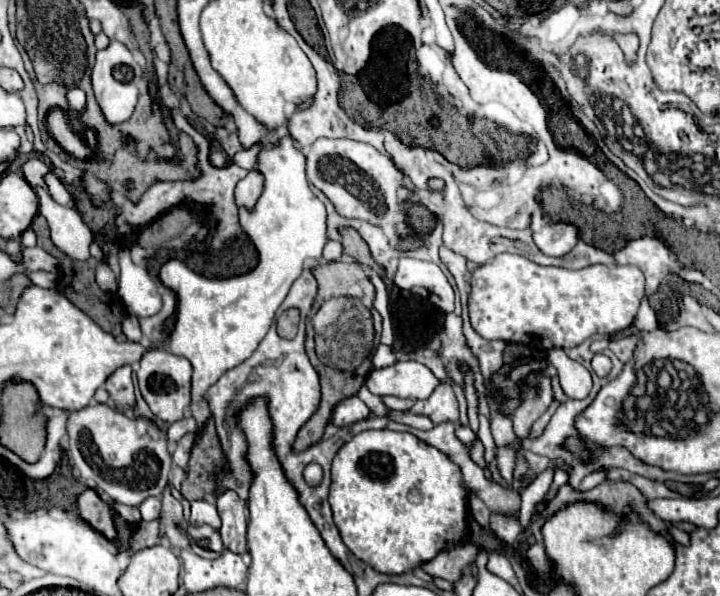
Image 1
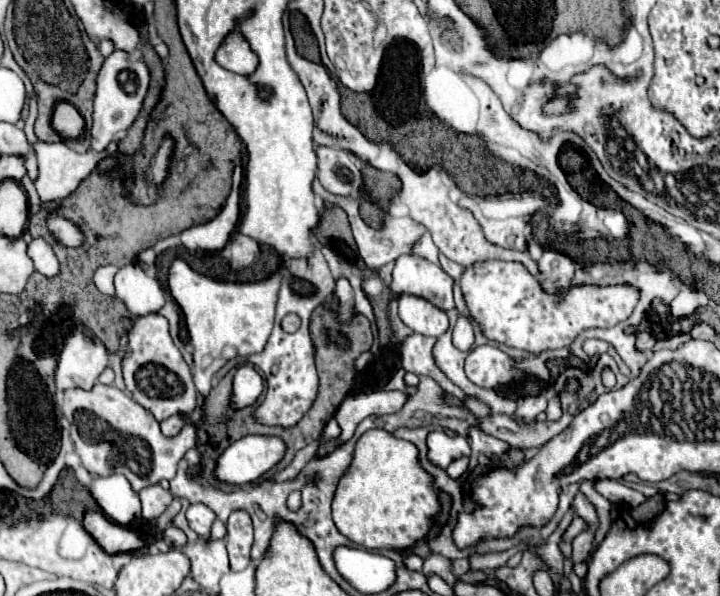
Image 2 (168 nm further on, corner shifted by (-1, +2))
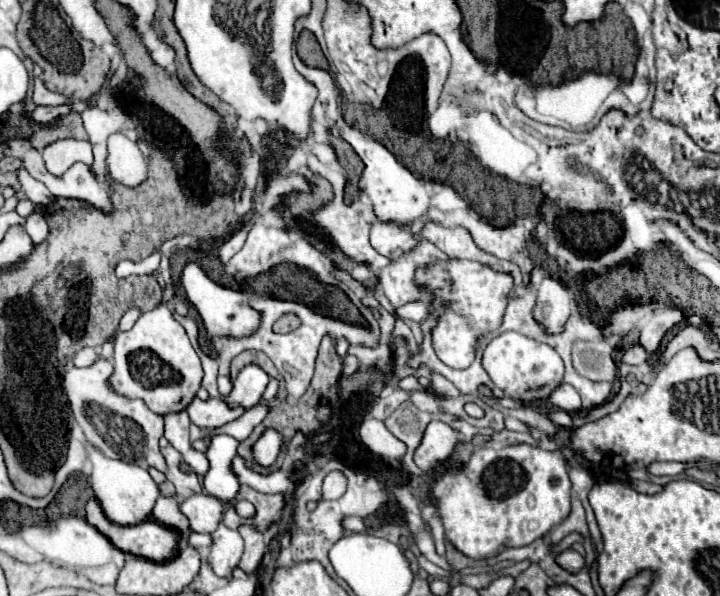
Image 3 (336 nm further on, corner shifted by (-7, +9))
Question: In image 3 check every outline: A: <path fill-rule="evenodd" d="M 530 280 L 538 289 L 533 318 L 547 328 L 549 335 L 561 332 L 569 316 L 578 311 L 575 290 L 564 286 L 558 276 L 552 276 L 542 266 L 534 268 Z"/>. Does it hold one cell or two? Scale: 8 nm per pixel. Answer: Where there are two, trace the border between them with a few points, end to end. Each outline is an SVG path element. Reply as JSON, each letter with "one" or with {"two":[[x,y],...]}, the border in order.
{"A":"one"}

